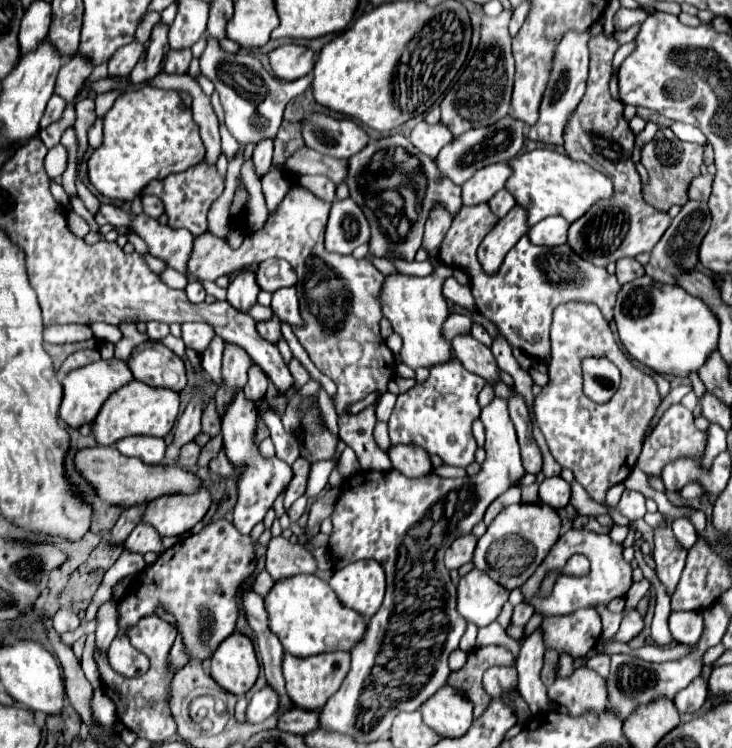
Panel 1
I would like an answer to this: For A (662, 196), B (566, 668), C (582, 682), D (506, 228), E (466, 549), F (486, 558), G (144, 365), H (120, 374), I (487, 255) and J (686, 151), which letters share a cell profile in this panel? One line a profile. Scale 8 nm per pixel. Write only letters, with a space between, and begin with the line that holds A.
A J
B
C
D I
E
F
G
H

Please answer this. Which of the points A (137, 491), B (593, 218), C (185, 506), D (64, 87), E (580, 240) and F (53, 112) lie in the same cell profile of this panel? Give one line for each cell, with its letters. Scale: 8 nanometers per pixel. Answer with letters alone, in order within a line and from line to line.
A
B E
C
D
F

